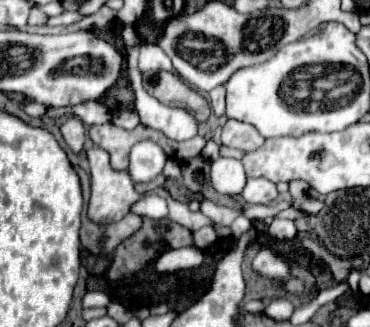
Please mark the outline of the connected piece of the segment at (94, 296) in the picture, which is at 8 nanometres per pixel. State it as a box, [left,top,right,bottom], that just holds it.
[84,291,110,307]

